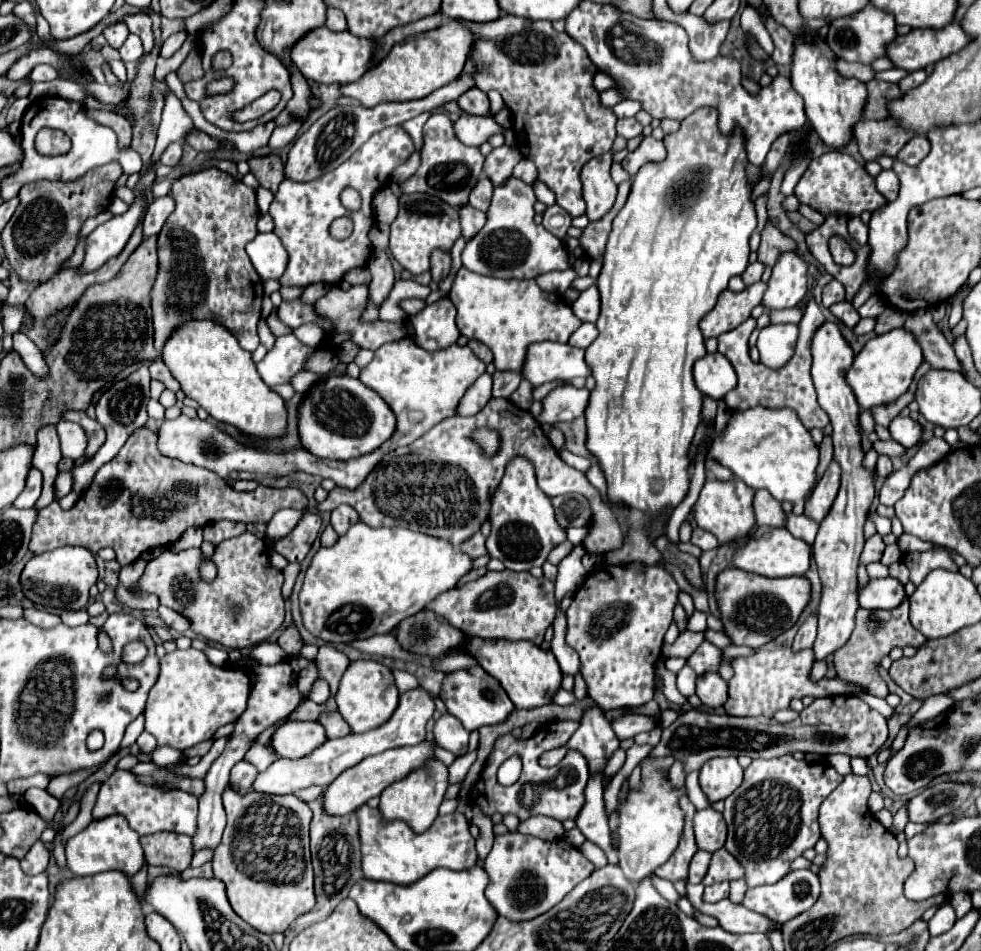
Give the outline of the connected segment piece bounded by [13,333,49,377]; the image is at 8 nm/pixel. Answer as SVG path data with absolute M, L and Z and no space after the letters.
M15 333L13 335L13 349L23 357L25 365L37 375L37 377L45 377L49 373L43 357L41 357L41 351L37 349L37 345L25 335L25 333Z

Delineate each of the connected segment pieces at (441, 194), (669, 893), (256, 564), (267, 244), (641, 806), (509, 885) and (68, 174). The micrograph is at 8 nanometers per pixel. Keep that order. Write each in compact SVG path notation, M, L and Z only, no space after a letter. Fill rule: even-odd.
M433 113L429 117L423 129L423 139L425 139L425 145L421 149L421 167L411 179L401 183L401 191L403 193L429 193L443 199L445 203L453 207L465 205L471 187L481 175L481 165L485 157L479 153L477 147L467 147L457 139L453 131L453 121L445 113Z
M651 875L651 877L653 877L653 885L655 885L655 889L657 889L665 899L669 899L671 903L677 903L677 901L681 899L681 895L675 891L673 883L669 883L669 881L665 881L665 879L659 879L657 875Z
M245 531L237 539L227 539L215 547L215 565L217 577L213 583L203 583L197 577L195 549L171 553L165 549L159 557L151 559L141 583L141 591L155 593L161 605L181 611L191 619L191 631L203 635L209 641L221 643L229 649L255 647L257 643L267 641L285 619L285 601L281 595L283 573L269 567L269 549L263 539ZM237 605L239 611L231 613L231 607Z
M257 233L247 255L261 279L279 279L287 267L287 251L275 233Z
M653 773L651 779L641 781L639 791L629 791L629 797L623 805L619 805L621 821L619 821L619 865L623 875L635 885L651 875L659 865L663 865L671 853L675 851L681 831L683 831L683 817L685 813L679 809L681 791L673 789L667 779L661 779Z
M523 833L495 835L493 849L485 859L485 871L491 877L485 897L501 917L511 921L535 919L555 907L593 869L595 865L563 839L549 843Z
M41 97L41 99L33 101L23 115L21 137L23 137L21 147L23 147L25 159L23 159L21 167L1 183L1 197L5 201L13 199L25 183L45 181L45 179L47 181L75 181L75 179L83 177L89 169L101 167L101 165L111 163L111 161L117 161L123 167L125 175L137 173L143 167L137 151L133 151L131 147L119 147L117 133L111 127L103 127L101 123L95 123L87 115L87 109L83 107L83 103L73 101L73 99L65 99L65 97ZM41 127L53 127L53 129L65 131L71 139L71 149L65 155L55 155L55 157L41 155L35 149L35 135Z

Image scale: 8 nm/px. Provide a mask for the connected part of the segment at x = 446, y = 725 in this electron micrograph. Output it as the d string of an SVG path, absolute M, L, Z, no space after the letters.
M443 713L435 721L433 735L435 735L435 741L443 749L451 751L453 755L461 755L469 743L469 731L465 731L465 727L461 727L461 721L457 717L447 715L447 713Z

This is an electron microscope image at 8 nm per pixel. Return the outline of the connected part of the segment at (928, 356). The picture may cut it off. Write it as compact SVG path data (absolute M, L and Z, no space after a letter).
M913 313L911 317L907 317L903 329L911 331L915 335L917 343L923 349L923 357L931 367L961 371L959 359L955 357L955 351L953 351L951 343L935 327L929 313Z

